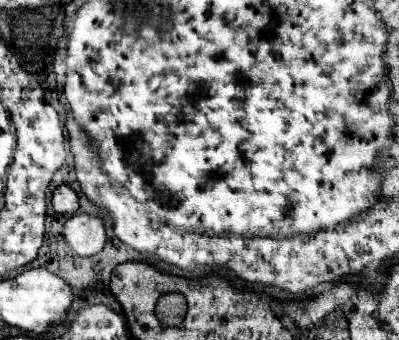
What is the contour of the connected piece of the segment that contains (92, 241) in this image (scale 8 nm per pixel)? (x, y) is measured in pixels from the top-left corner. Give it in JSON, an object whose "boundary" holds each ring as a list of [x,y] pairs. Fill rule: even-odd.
{"boundary":[[[78,214],[64,222],[64,240],[78,256],[98,254],[106,244],[106,230],[100,216]]]}

